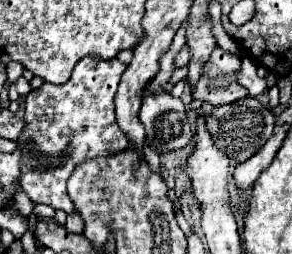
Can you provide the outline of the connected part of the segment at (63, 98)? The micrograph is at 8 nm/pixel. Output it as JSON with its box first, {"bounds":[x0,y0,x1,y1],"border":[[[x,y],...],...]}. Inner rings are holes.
{"bounds":[18,56,128,214],"border":[[[86,56],[78,62],[66,84],[42,84],[26,96],[26,128],[18,140],[18,148],[22,150],[20,186],[32,202],[48,204],[68,214],[74,212],[74,204],[66,192],[72,170],[88,158],[110,156],[128,148],[126,134],[118,128],[114,116],[114,94],[124,70],[126,66],[118,58],[100,60]]]}

